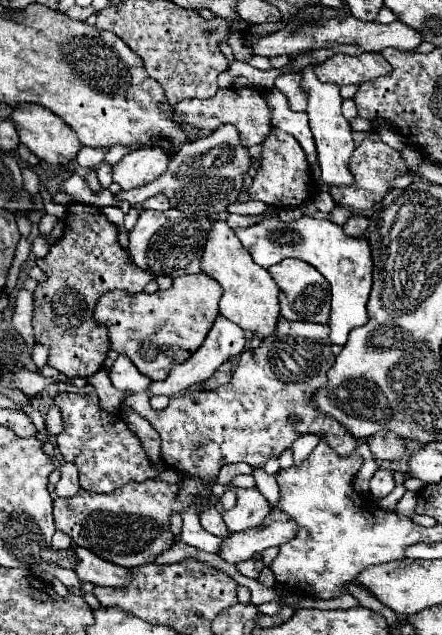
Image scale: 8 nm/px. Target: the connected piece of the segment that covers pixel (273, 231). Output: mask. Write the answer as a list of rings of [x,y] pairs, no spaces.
[[[265,216],[261,222],[251,224],[247,228],[233,230],[241,244],[249,250],[253,260],[269,268],[271,264],[281,262],[283,258],[299,258],[313,264],[331,284],[331,314],[329,314],[329,342],[343,346],[347,342],[347,334],[367,324],[367,300],[371,292],[371,254],[369,242],[365,238],[351,238],[343,232],[341,226],[331,220],[315,220],[309,216],[301,216],[293,222],[283,222],[279,216]]]

